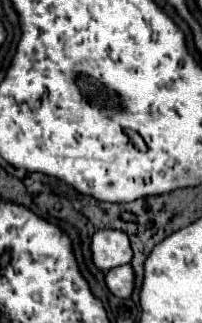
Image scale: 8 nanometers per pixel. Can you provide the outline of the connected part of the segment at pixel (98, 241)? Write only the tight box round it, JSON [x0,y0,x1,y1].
[92,229,132,271]

